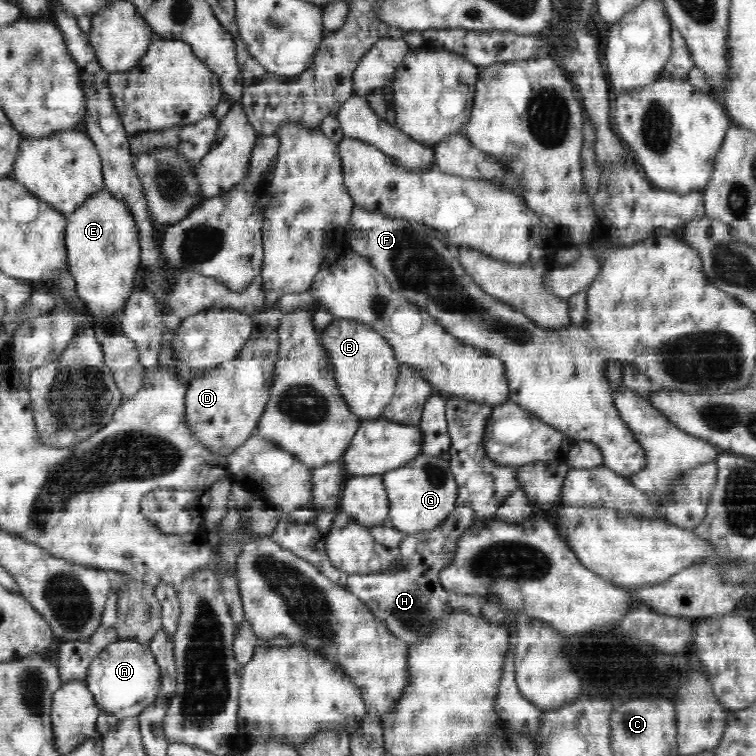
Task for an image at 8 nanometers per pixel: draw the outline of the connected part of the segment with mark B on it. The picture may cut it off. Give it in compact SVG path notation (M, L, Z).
M334 318L320 333L320 343L328 351L336 386L346 405L356 417L374 420L382 417L383 410L390 404L395 393L400 364L395 352L378 331L356 319Z

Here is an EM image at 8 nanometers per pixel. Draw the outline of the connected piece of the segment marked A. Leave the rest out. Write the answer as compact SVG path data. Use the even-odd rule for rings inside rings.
M122 639L114 641L113 644L100 652L100 655L90 664L86 678L88 689L101 709L101 713L114 715L119 720L138 717L148 706L151 706L160 692L161 681L160 666L156 663L149 646L141 644L140 641Z

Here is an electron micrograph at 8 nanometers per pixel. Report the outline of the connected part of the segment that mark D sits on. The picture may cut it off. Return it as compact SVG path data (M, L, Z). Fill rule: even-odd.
M278 306L256 312L252 317L255 330L251 337L244 343L239 355L232 360L208 367L207 371L192 380L187 386L184 406L184 423L188 423L193 436L201 442L208 451L227 457L235 448L244 444L255 432L260 416L266 410L270 400L272 380L276 362L278 362L278 327L283 317Z

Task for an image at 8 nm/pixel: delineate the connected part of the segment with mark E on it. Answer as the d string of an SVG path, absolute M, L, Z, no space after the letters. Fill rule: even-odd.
M106 190L96 191L92 198L88 198L80 205L67 220L66 252L69 264L69 273L75 280L77 293L76 302L83 308L87 318L112 318L110 312L120 312L126 307L128 298L132 296L134 278L141 265L140 230L137 221L132 217L128 205L116 198Z

